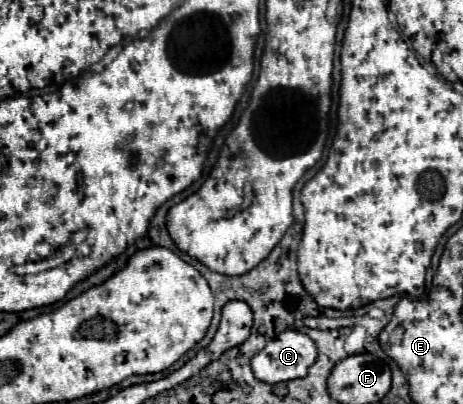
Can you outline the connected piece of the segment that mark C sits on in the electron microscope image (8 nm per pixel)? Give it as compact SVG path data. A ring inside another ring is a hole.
M288 330L276 336L260 350L250 366L258 380L278 384L284 380L302 378L316 360L316 344L302 332Z

